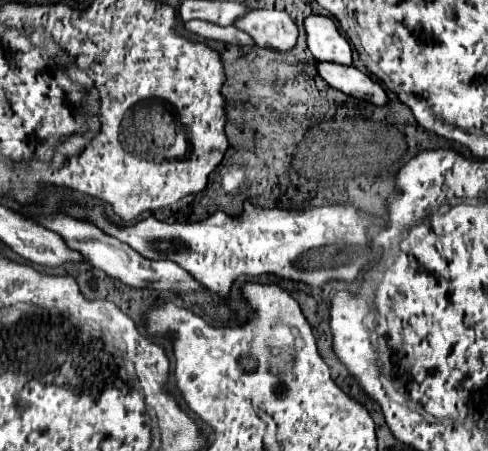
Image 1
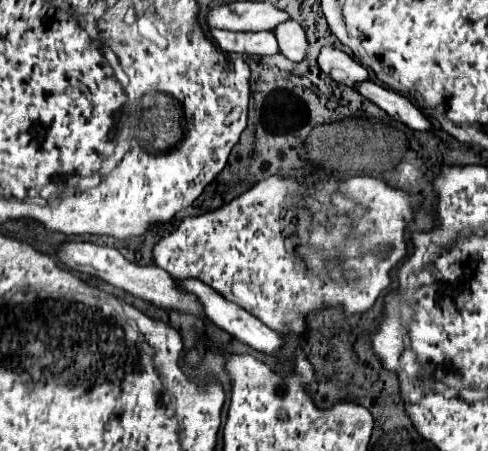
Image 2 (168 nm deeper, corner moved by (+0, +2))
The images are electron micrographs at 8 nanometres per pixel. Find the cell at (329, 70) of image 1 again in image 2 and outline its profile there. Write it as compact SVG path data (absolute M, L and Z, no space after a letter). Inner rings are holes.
M373 80L357 82L355 90L361 96L365 96L367 100L371 100L373 104L381 106L389 116L393 116L395 120L407 124L413 130L429 130L431 128L429 120L421 114L421 110L417 106L413 106L405 96L397 94L395 90L383 88L383 86L375 84Z

